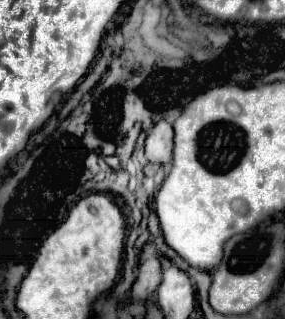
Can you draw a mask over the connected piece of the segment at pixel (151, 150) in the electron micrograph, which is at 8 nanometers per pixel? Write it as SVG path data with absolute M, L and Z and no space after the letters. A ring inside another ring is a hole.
M159 121L145 139L145 157L153 165L167 165L173 157L173 127Z

